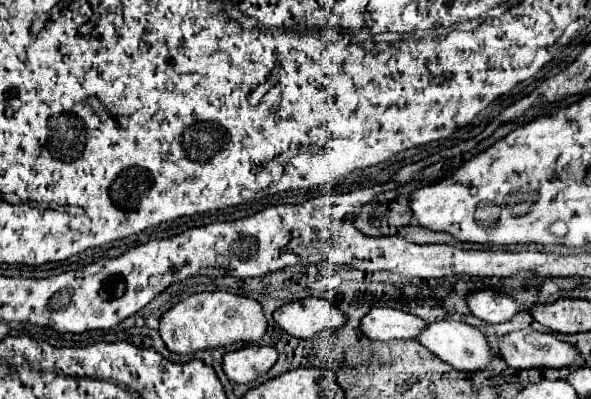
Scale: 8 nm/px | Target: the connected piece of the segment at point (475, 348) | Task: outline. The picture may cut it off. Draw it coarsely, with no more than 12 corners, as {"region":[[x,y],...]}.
{"region":[[430,323],[418,343],[458,371],[492,361],[466,323]]}

